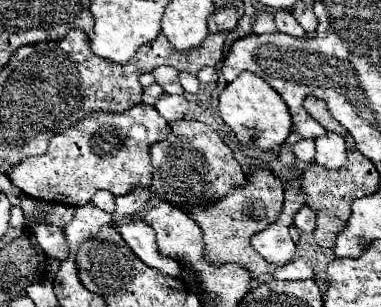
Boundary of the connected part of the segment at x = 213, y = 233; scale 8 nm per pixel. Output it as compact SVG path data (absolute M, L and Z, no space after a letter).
M250 165L250 173L246 175L246 183L242 187L234 187L228 191L228 195L206 203L206 205L192 205L184 207L184 211L198 223L204 235L204 261L212 265L224 265L224 263L238 263L240 267L248 269L254 279L268 273L268 263L252 249L250 237L268 225L272 225L284 203L284 183L278 179L272 171Z

